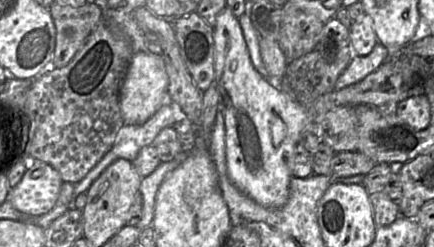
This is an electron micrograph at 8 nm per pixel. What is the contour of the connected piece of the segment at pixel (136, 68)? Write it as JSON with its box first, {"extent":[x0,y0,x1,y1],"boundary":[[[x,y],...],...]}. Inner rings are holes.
{"extent":[119,52,170,125],"boundary":[[[150,52],[134,53],[119,91],[119,104],[124,125],[144,124],[163,104],[168,104],[170,100],[168,75],[162,55]]]}

